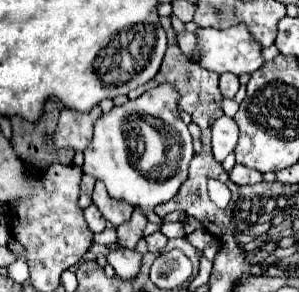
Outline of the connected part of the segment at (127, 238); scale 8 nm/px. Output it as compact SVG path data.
M135 210L131 220L121 224L117 228L117 234L119 234L119 246L123 248L135 248L137 242L143 238L143 230L145 230L145 224L147 224L147 218L145 214L141 214L141 210Z

